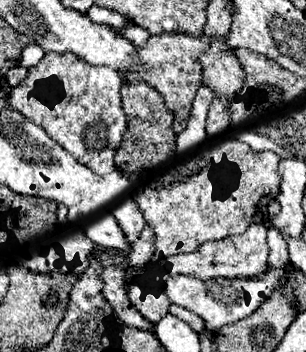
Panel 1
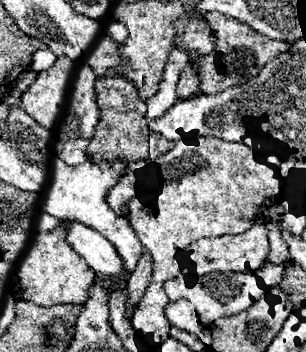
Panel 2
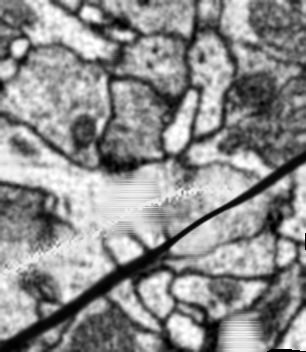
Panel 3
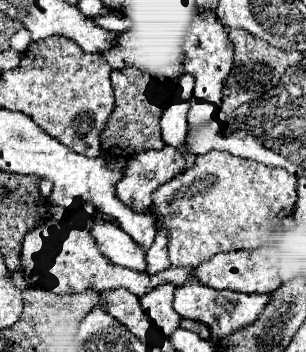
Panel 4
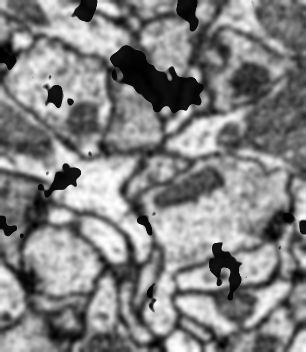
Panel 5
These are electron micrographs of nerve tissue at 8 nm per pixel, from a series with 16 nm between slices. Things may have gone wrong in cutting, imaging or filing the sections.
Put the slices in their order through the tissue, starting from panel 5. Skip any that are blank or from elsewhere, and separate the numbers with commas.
5, 2, 1, 3, 4

